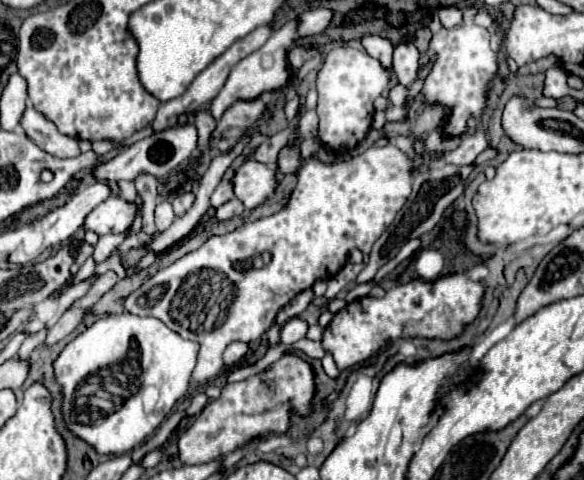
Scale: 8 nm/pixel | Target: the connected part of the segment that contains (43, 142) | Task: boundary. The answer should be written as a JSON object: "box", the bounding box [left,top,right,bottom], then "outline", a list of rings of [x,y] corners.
{"box":[20,107,80,159],"outline":[[[26,107],[20,119],[20,129],[28,139],[32,139],[32,143],[36,143],[42,151],[54,157],[66,159],[66,157],[80,155],[78,141],[68,135],[62,135],[56,129],[56,125],[44,115],[40,115],[40,111],[36,111],[34,107]]]}

